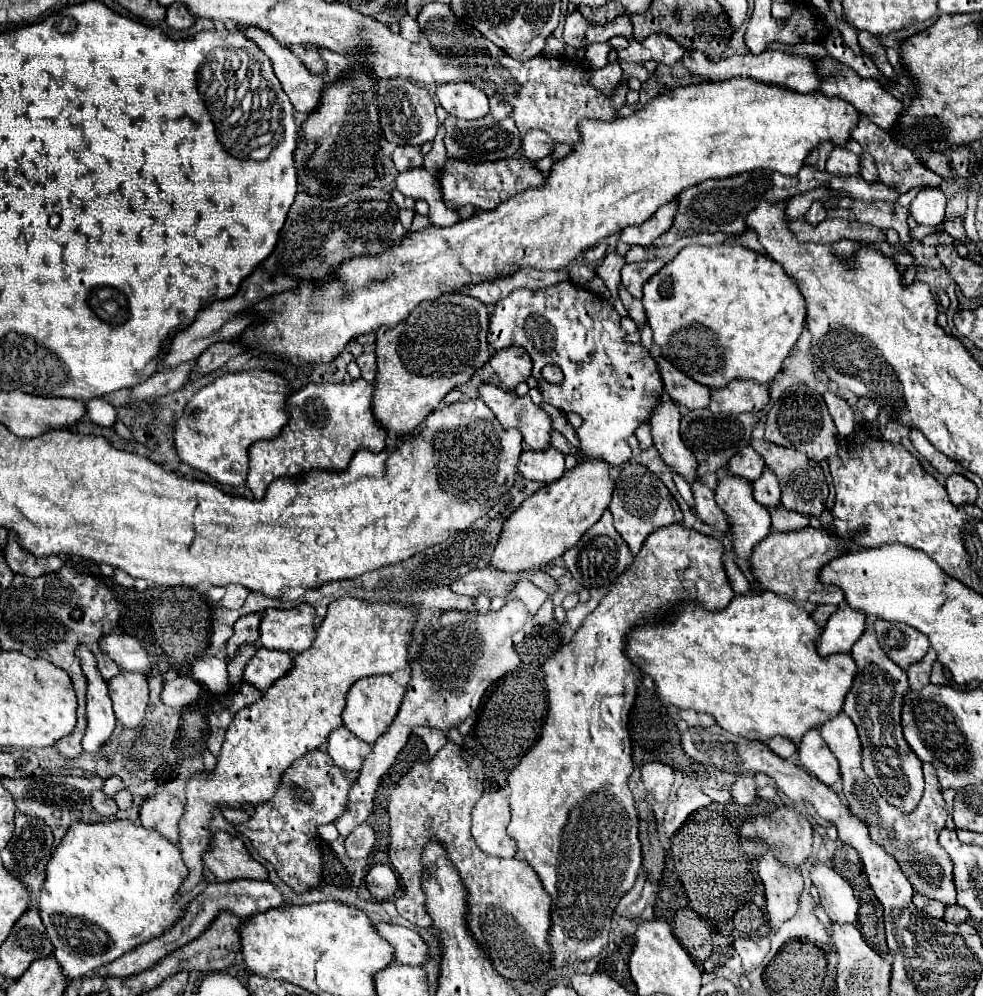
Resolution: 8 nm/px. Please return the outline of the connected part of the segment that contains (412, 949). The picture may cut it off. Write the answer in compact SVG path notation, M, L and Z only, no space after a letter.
M377 922L375 930L393 946L393 956L397 962L413 964L413 966L419 966L421 962L425 962L427 946L415 930L385 924L385 922Z

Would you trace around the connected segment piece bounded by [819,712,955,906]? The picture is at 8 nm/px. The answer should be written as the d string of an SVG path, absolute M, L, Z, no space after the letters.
M839 712L839 716L835 716L835 720L827 720L827 724L823 724L823 728L819 728L819 732L821 732L823 740L827 742L827 746L831 748L831 752L839 760L843 794L847 798L847 804L849 804L851 812L855 812L855 816L859 816L859 820L863 820L867 824L871 838L877 844L881 844L899 862L903 874L913 884L915 892L919 892L927 898L939 900L945 906L953 906L955 904L953 864L951 864L947 852L937 844L937 832L945 826L945 820L947 820L947 808L941 798L935 768L929 762L923 764L925 788L921 804L917 806L917 810L913 814L899 814L897 808L887 806L887 802L879 796L877 788L865 778L865 774L861 770L861 742L859 742L857 728L851 722L851 718L845 712Z

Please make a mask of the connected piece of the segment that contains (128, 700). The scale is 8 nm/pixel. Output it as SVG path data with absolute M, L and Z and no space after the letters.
M121 672L107 684L117 720L123 724L123 728L137 728L145 716L145 708L149 702L147 676L135 672Z

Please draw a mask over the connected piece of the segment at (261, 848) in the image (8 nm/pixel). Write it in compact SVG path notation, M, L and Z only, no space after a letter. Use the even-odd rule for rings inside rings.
M313 750L295 760L295 764L285 770L283 782L275 796L269 802L259 804L255 808L255 816L251 816L249 822L237 826L237 830L245 834L251 840L253 848L275 866L283 882L293 886L297 892L305 892L311 884L317 884L321 880L317 828L321 824L337 820L345 812L351 784L355 784L357 778L359 772L341 772L327 752ZM297 790L309 792L309 800L297 798Z

